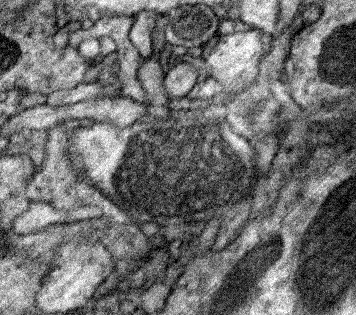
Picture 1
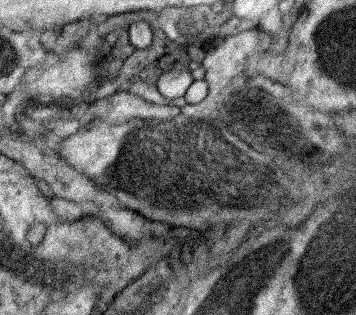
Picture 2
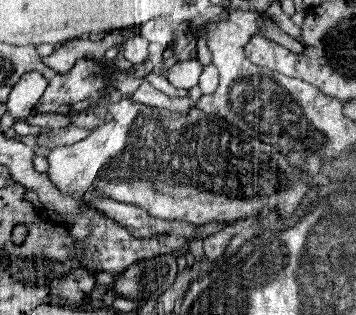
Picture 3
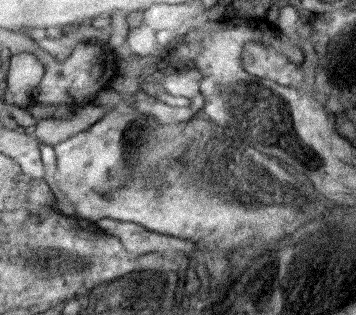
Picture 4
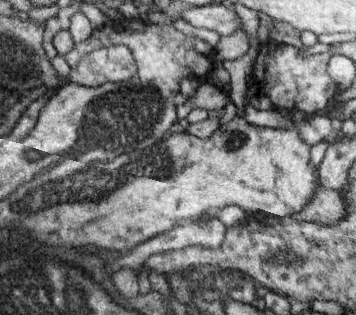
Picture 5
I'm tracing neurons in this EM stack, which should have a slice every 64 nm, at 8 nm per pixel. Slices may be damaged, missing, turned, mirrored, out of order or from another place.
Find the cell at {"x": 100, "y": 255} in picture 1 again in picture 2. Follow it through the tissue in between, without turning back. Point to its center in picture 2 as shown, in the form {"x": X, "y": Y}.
{"x": 73, "y": 309}

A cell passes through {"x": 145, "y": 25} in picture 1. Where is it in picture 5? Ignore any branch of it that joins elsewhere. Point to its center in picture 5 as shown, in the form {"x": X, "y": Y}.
{"x": 235, "y": 47}

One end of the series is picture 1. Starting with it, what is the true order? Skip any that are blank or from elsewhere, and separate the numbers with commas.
1, 2, 3, 4, 5

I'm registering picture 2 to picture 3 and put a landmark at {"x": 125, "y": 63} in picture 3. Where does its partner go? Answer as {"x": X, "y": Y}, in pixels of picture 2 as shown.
{"x": 127, "y": 48}

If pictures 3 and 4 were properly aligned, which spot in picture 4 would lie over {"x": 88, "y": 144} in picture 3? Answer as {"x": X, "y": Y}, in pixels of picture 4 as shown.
{"x": 91, "y": 135}

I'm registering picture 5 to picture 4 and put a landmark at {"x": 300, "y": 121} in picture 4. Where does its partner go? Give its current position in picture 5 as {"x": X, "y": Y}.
{"x": 74, "y": 120}

